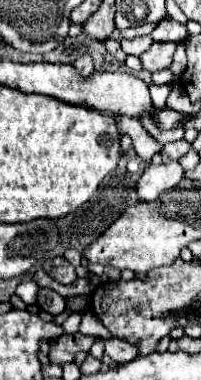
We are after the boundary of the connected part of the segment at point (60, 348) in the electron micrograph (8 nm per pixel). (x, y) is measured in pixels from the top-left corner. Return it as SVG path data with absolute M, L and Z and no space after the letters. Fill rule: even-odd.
M80 332L60 336L58 340L50 342L50 362L52 364L74 362L74 356L78 352L88 352L92 344L94 344L94 336L84 336Z

